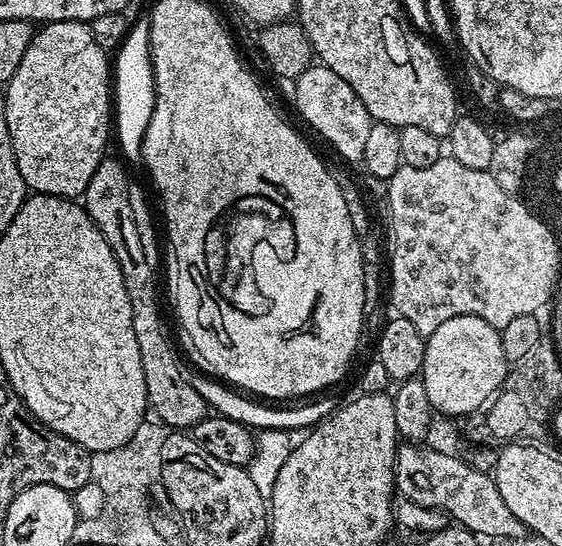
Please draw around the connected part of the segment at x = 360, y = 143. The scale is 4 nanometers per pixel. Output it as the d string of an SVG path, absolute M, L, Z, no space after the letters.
M314 63L300 77L295 78L296 109L300 117L320 137L325 137L336 148L340 157L348 161L363 162L370 127L374 124L371 115L362 107L362 99L354 95L350 83L330 71L330 67Z

